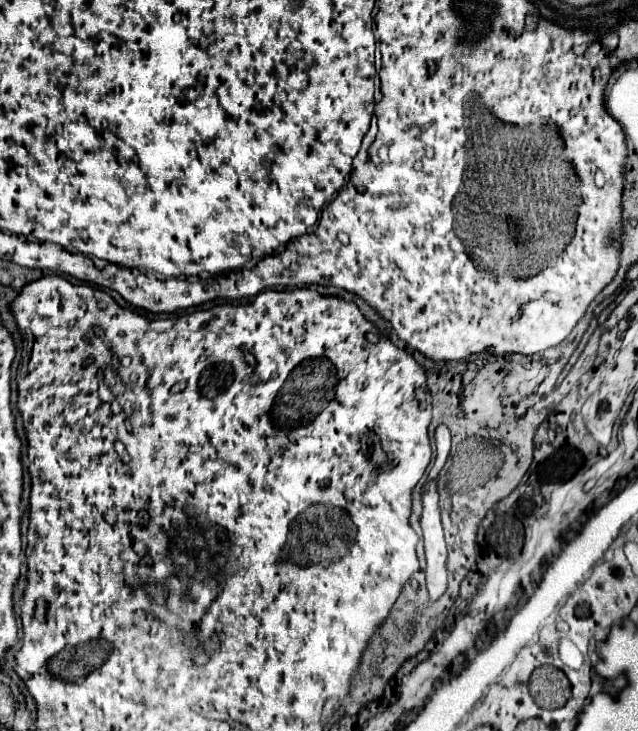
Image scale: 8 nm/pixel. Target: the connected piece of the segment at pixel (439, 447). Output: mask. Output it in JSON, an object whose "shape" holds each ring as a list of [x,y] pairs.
{"shape":[[[440,425],[440,427],[436,429],[436,461],[434,461],[434,467],[432,467],[432,471],[430,471],[430,477],[428,477],[430,483],[428,483],[428,485],[434,483],[434,479],[438,477],[440,469],[444,467],[448,455],[450,455],[450,431],[448,431],[448,427]]]}

